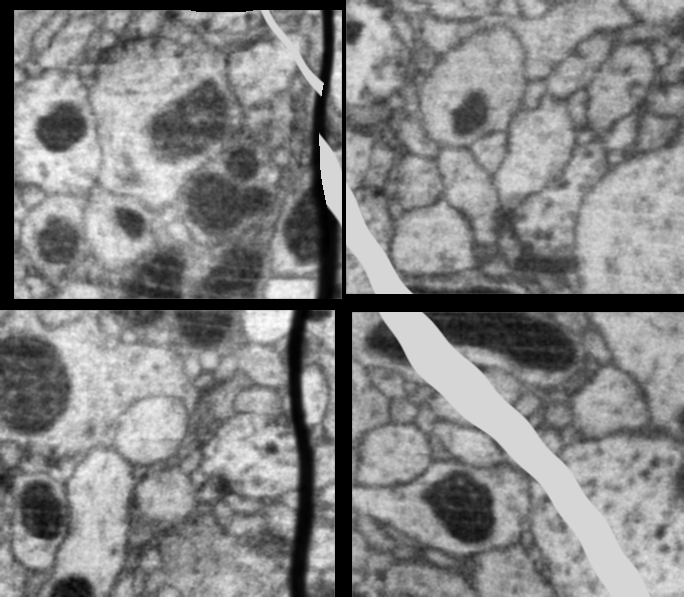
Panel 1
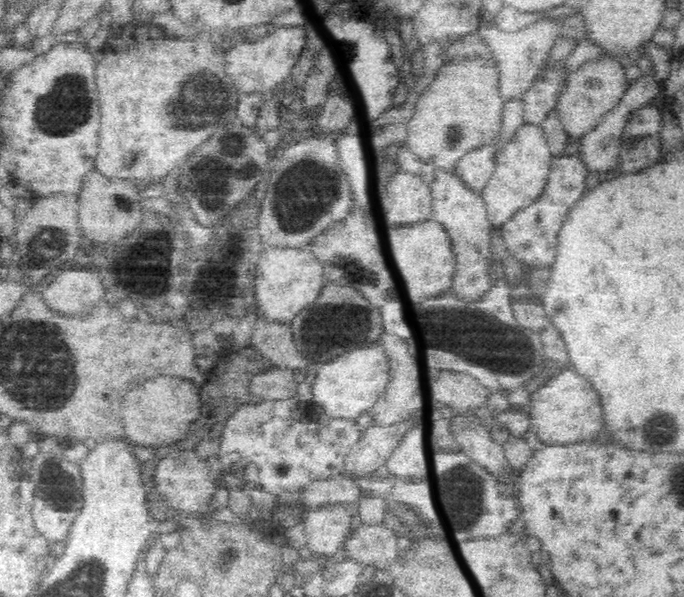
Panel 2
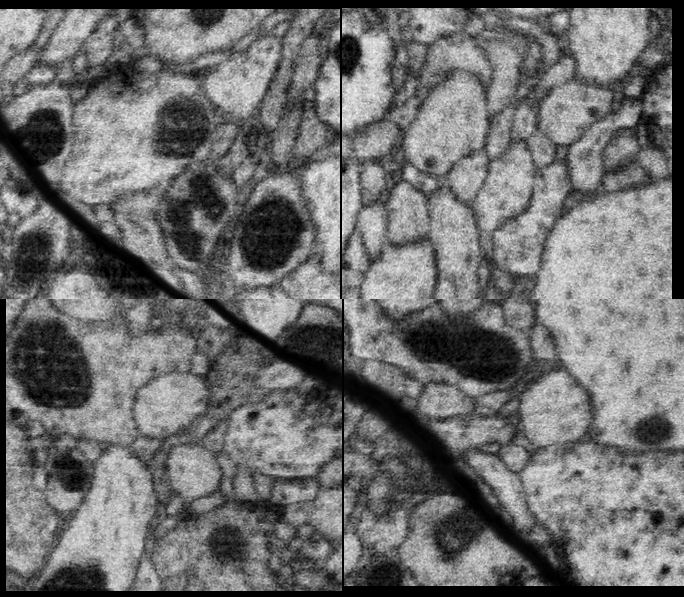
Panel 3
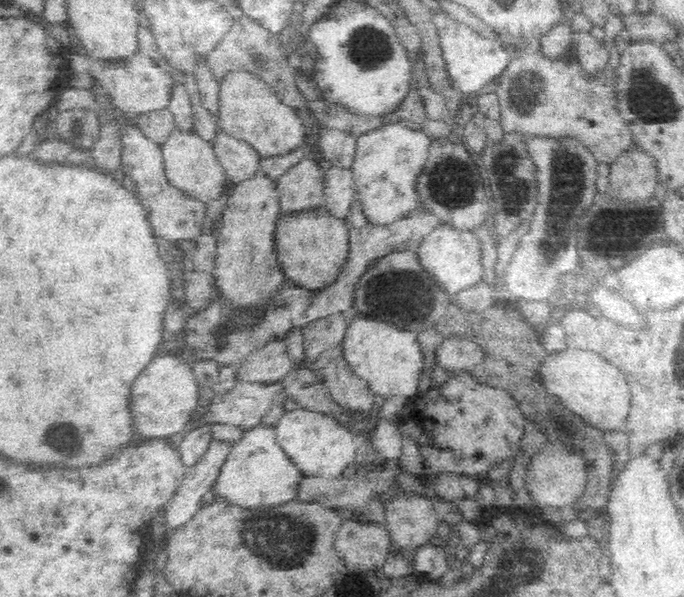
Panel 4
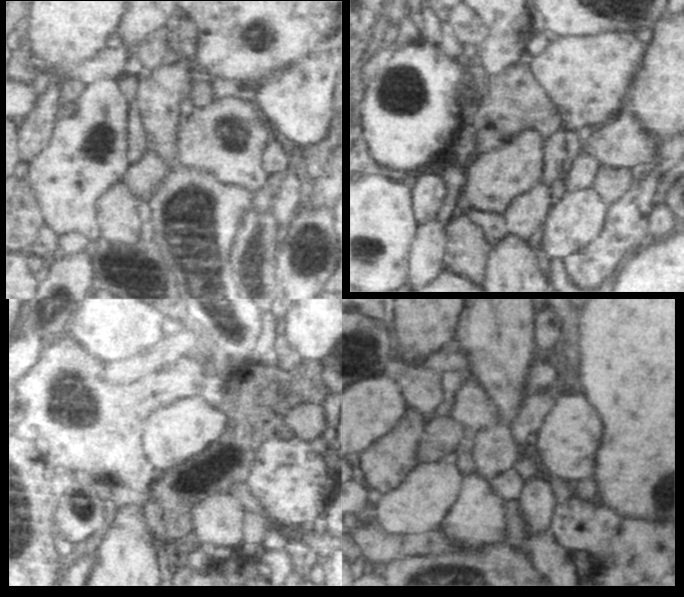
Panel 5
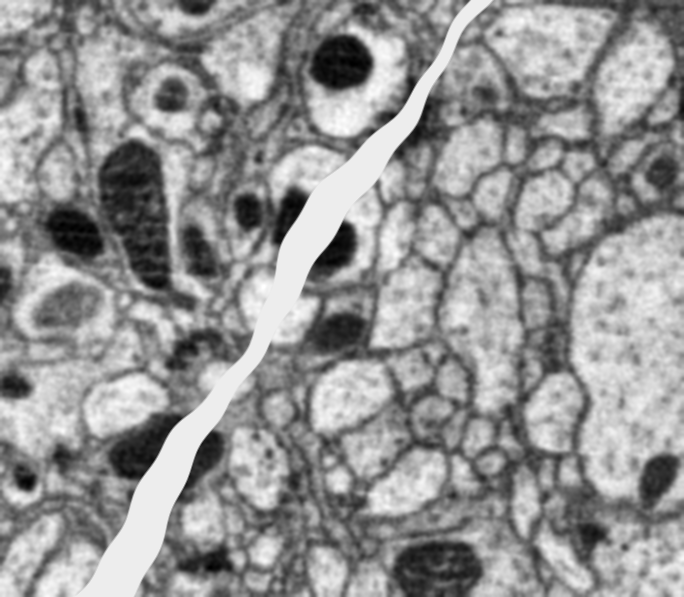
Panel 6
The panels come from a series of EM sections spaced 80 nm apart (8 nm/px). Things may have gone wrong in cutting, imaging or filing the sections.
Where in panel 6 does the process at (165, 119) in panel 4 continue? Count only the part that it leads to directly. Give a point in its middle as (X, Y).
(577, 161)

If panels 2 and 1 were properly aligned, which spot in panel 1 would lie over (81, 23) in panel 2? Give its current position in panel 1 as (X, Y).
(75, 52)

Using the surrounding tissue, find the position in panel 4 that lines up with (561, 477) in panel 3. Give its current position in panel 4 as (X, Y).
(145, 470)

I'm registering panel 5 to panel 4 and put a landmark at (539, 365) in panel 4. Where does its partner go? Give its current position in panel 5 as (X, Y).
(230, 415)

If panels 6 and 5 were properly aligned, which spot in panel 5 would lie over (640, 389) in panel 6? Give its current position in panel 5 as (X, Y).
(647, 414)

